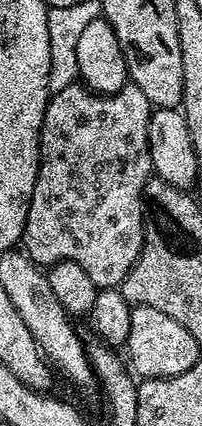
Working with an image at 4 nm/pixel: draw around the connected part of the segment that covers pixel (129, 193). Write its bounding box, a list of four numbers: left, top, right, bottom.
[23,84,153,288]

